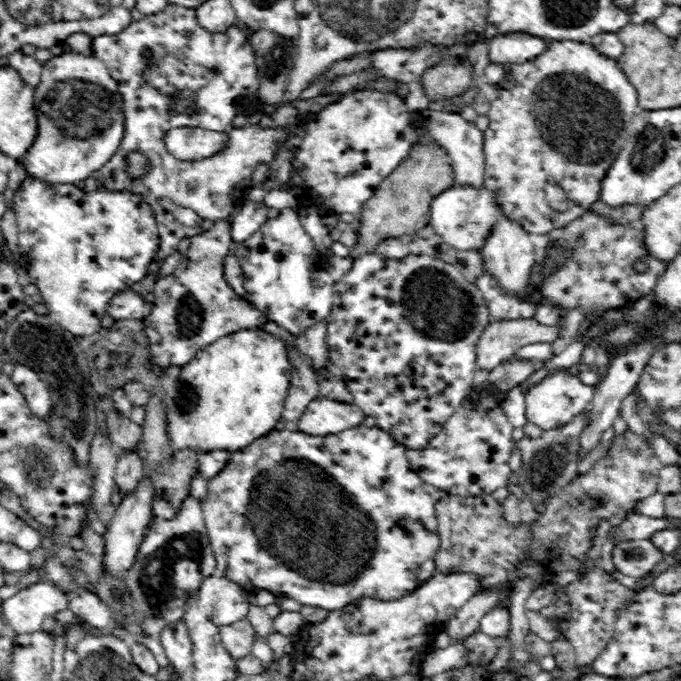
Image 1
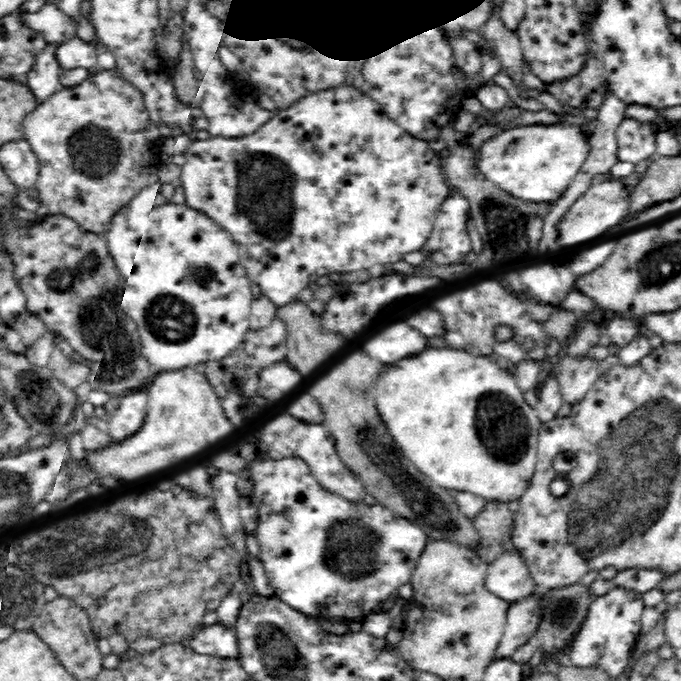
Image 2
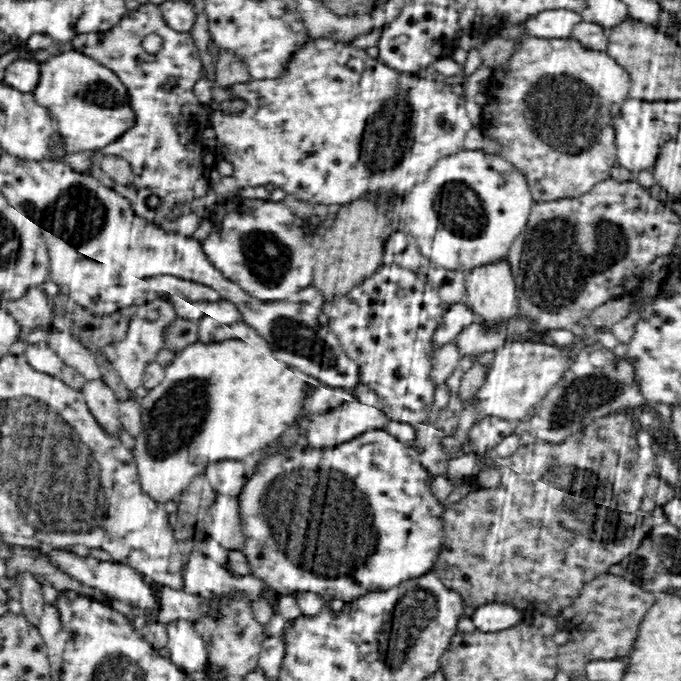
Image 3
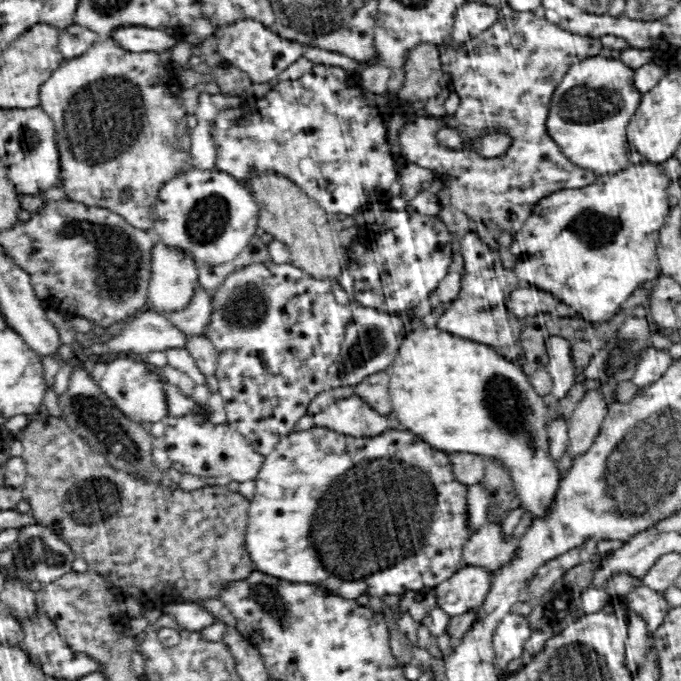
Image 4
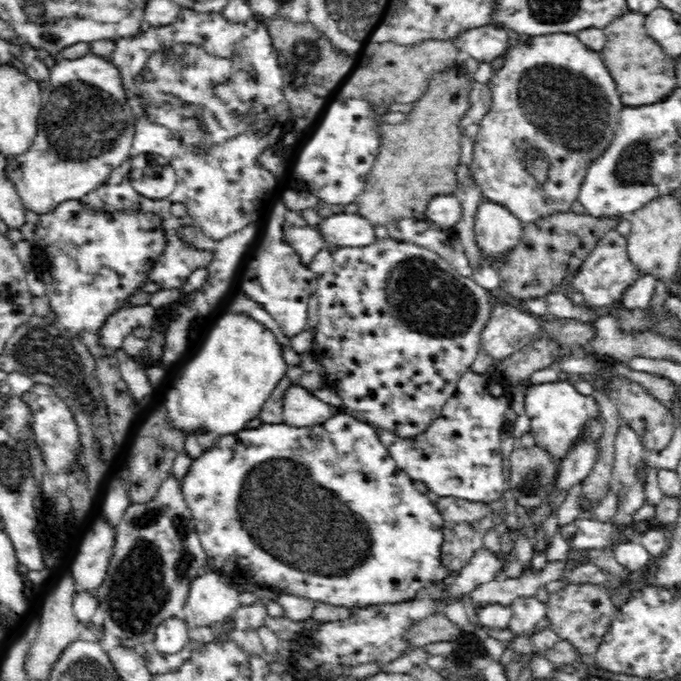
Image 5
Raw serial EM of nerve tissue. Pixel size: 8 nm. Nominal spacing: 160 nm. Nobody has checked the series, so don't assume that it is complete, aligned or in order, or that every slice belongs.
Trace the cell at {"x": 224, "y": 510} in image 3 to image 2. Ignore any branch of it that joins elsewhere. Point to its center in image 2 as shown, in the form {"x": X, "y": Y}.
{"x": 448, "y": 628}

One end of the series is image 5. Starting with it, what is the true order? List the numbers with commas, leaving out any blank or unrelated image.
5, 1, 4, 3, 2

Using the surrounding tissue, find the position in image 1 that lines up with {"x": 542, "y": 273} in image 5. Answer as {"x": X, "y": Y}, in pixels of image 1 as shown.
{"x": 549, "y": 277}

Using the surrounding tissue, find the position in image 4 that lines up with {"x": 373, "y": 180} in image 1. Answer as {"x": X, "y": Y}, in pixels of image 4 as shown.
{"x": 307, "y": 180}

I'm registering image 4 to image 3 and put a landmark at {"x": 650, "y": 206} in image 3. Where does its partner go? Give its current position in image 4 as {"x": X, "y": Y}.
{"x": 17, "y": 212}

